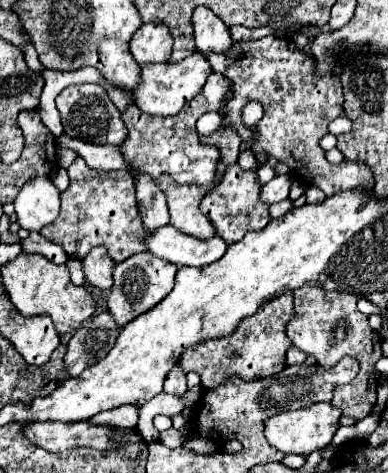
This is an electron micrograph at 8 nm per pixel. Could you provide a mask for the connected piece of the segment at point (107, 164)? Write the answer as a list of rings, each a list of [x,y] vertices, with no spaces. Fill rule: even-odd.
[[[59,135],[57,137],[57,145],[61,149],[73,149],[79,155],[83,155],[83,159],[87,161],[87,165],[91,165],[91,169],[97,171],[109,171],[109,169],[127,169],[127,163],[123,161],[119,147],[99,147],[99,145],[91,145],[79,139],[71,139],[67,135]]]

